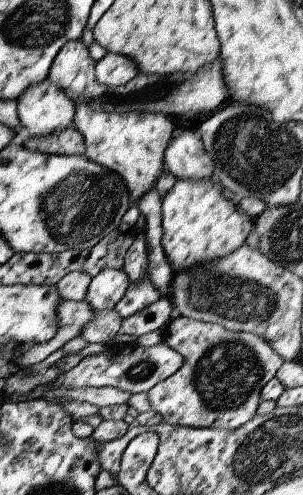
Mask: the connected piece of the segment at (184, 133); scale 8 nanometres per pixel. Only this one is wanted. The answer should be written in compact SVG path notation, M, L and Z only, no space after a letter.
M177 130L164 152L163 166L176 179L210 179L213 175L212 160L207 155L202 140L197 132L192 130Z

